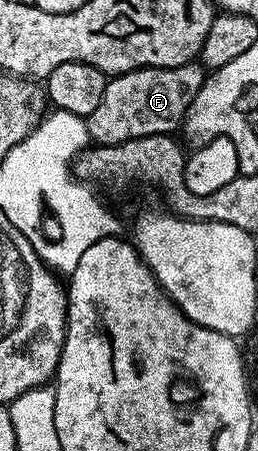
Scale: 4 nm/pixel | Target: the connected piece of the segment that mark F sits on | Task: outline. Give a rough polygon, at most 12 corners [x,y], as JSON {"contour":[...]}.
{"contour":[[198,61],[114,75],[85,120],[116,146],[174,135],[204,77]]}

